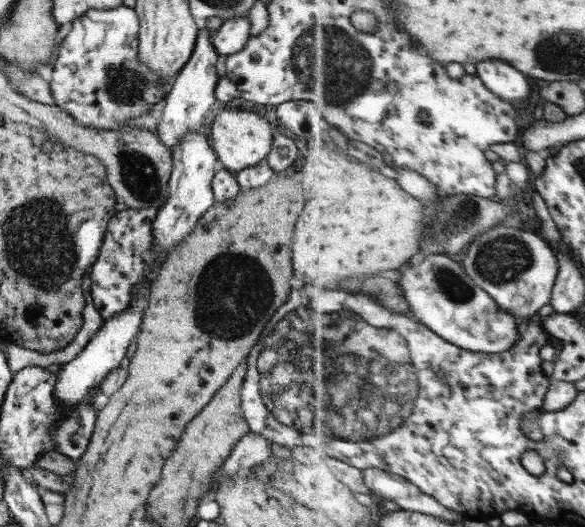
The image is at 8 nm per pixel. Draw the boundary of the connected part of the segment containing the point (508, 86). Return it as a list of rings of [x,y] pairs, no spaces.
[[[502,60],[480,62],[478,74],[485,85],[502,100],[526,102],[532,96],[532,84],[527,76]]]

